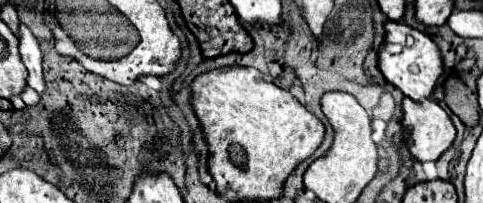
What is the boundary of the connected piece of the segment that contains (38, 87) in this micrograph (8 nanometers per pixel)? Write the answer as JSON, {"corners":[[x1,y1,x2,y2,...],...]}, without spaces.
{"corners":[[20,24,20,56,22,62,28,70,28,86,34,88,40,96,46,92,46,82,42,76,42,52,38,46,38,40,34,38,34,34]]}

